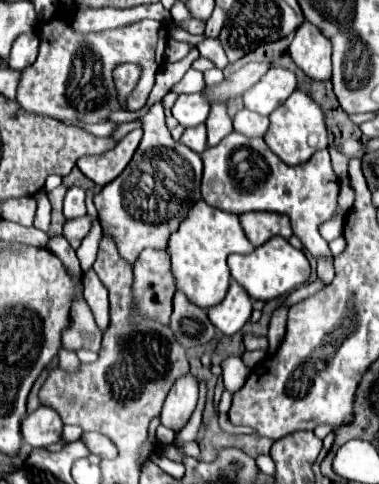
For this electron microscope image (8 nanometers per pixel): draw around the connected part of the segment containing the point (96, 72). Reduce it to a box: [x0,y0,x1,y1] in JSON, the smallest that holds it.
[16,18,168,124]

